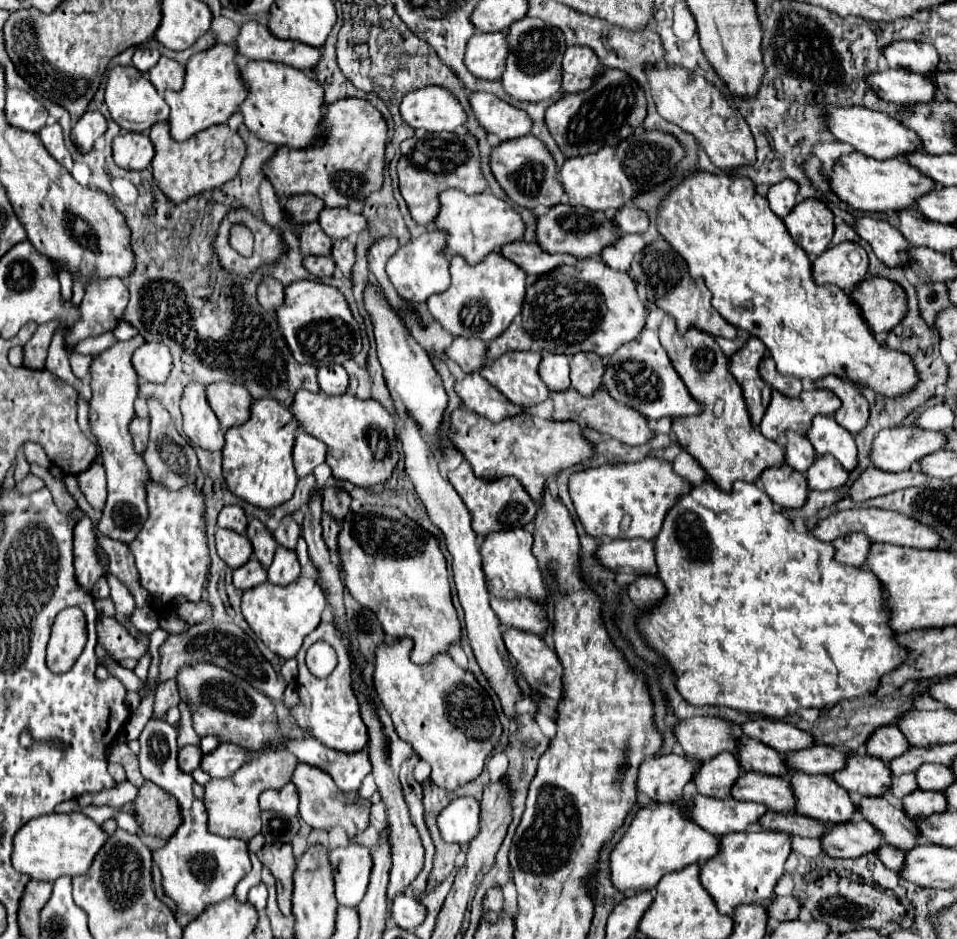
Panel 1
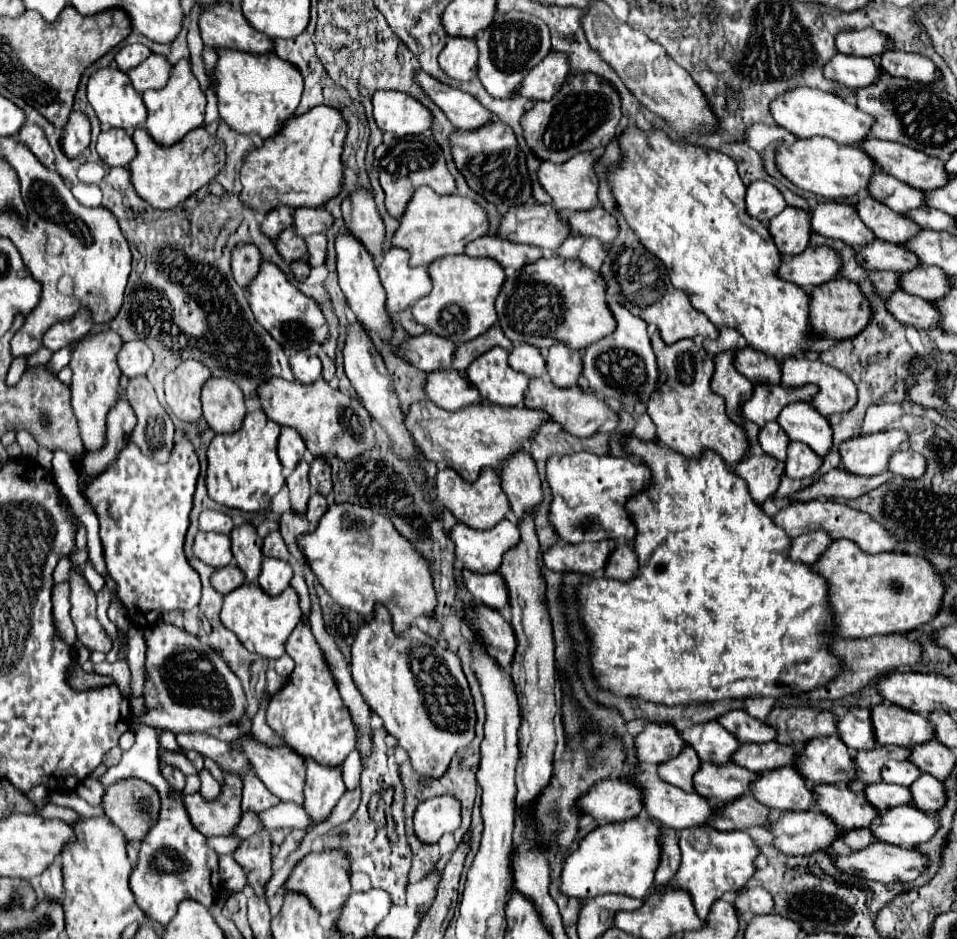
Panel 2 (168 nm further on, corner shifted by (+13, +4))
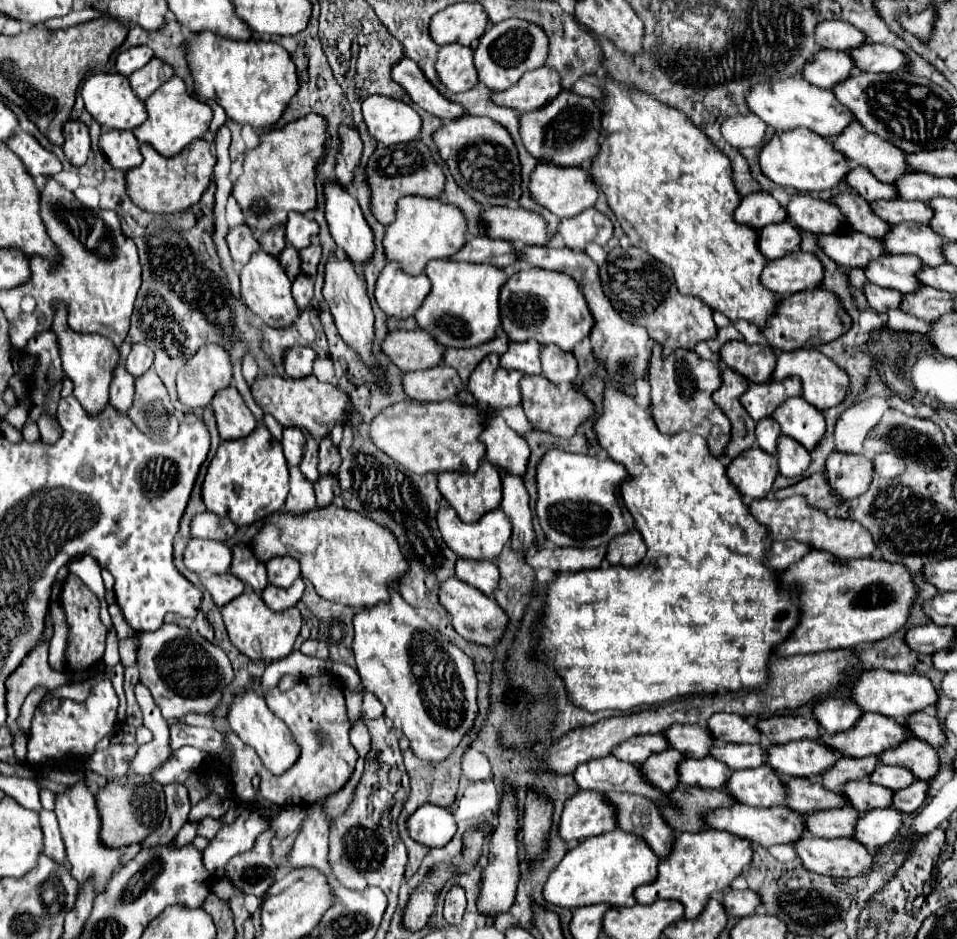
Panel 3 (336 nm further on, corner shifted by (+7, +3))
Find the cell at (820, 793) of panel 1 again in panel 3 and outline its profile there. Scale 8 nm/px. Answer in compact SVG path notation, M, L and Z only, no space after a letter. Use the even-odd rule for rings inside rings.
M769 765L731 771L725 789L737 803L749 807L773 807L785 803L785 785Z

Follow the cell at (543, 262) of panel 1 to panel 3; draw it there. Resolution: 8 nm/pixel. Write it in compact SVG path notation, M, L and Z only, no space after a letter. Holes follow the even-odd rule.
M475 237L459 249L451 261L467 261L467 263L489 263L495 267L505 267L517 261L515 249L509 241L495 241L489 237Z

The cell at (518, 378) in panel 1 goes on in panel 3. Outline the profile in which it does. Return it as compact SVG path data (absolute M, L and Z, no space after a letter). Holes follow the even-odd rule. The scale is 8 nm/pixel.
M487 355L475 367L469 377L469 393L477 399L481 407L501 411L505 407L515 407L521 403L519 379L521 371L507 371L499 365L499 355Z

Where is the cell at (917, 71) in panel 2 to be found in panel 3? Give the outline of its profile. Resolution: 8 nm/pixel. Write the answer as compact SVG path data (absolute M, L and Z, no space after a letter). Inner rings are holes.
M863 43L859 49L851 49L849 57L853 59L853 65L859 71L891 73L897 69L907 69L907 57L895 47Z

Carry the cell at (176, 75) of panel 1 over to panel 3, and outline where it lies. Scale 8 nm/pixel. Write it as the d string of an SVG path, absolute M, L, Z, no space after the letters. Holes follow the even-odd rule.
M151 59L145 67L141 67L139 71L135 71L129 81L131 81L131 89L135 91L135 95L145 101L151 91L155 91L157 87L161 87L167 79L173 77L173 71L167 63L163 63L161 59Z

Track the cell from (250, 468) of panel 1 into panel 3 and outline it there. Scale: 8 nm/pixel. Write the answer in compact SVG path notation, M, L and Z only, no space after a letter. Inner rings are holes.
M265 425L237 441L221 441L209 463L201 497L207 511L231 519L235 525L253 525L267 515L283 509L289 493L289 467L281 443L271 437Z

